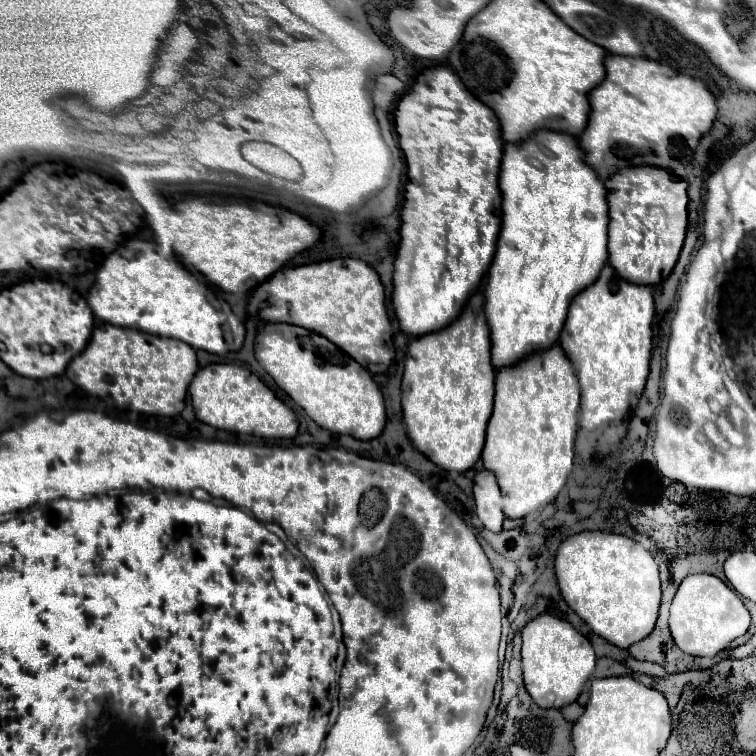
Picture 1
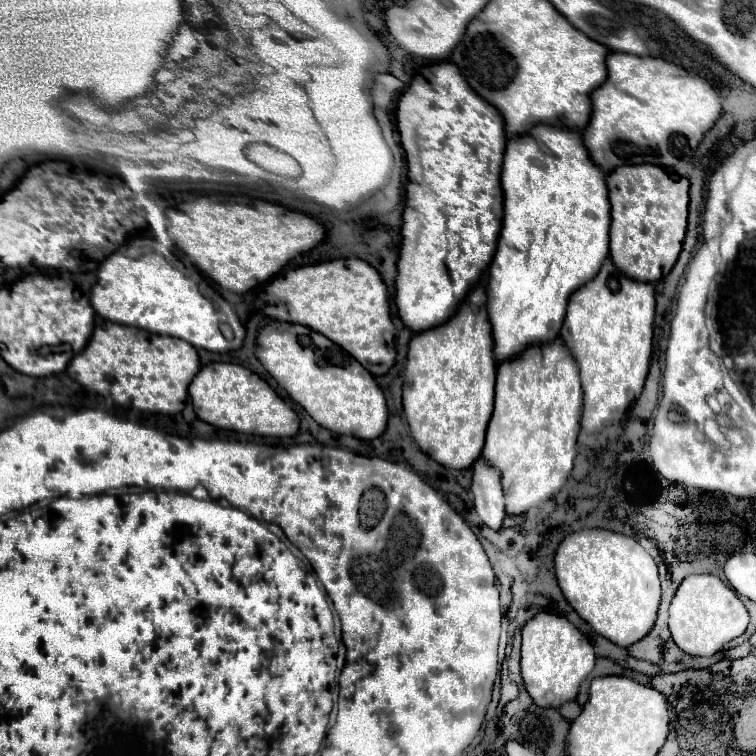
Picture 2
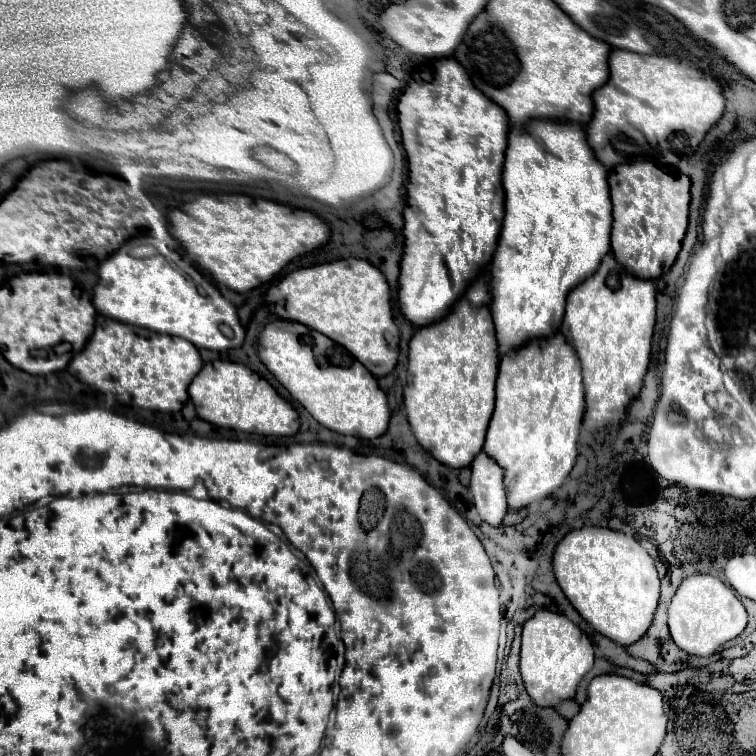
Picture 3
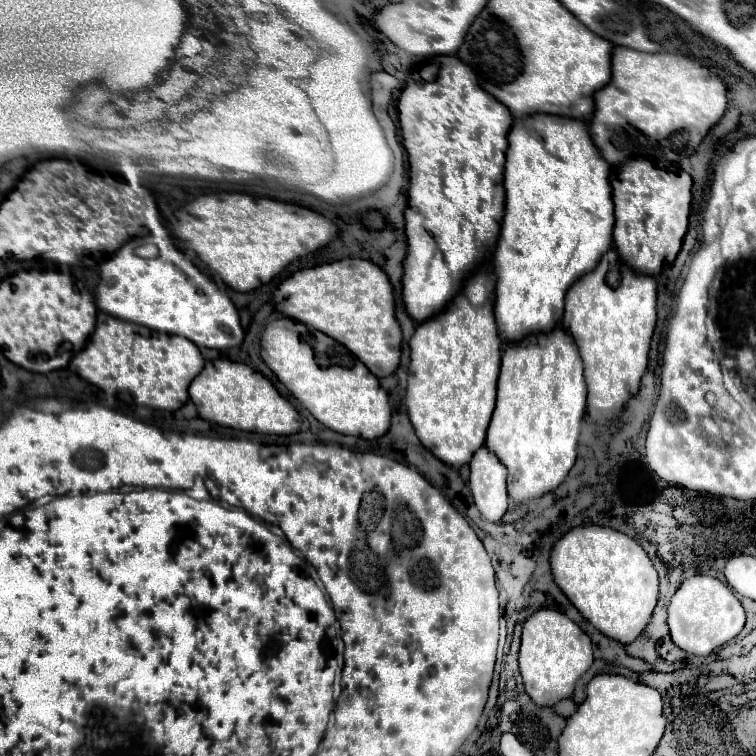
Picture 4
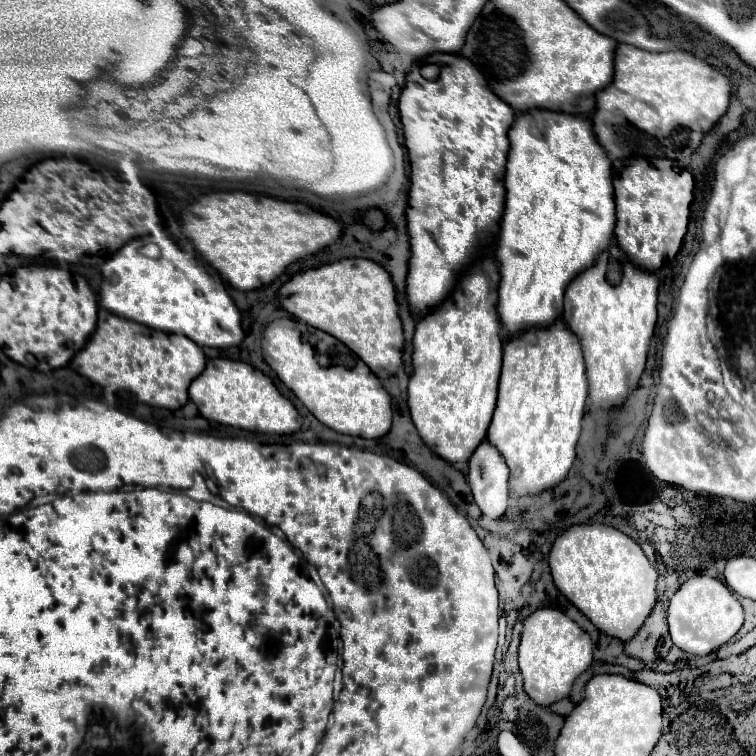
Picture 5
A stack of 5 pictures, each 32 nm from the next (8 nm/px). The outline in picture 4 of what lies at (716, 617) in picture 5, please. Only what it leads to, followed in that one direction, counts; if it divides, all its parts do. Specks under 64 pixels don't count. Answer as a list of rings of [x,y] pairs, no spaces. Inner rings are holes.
[[[696,574],[684,580],[668,606],[668,626],[672,642],[694,656],[708,656],[712,652],[718,652],[744,628],[744,622],[746,614],[734,592],[718,578],[704,574]]]

